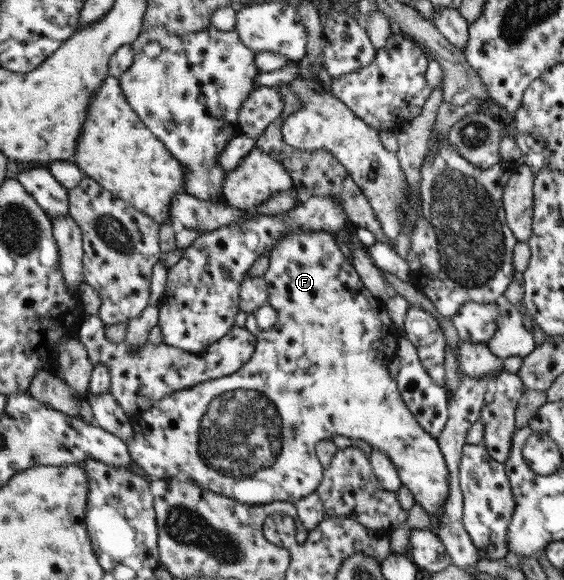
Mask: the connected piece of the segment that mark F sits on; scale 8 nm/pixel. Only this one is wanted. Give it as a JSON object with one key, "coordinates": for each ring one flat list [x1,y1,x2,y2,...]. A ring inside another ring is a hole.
{"coordinates":[[287,230,287,233,280,240,277,240,277,243,274,244,274,246,269,250,268,267,261,277,268,291,267,302,270,305,270,308,276,312,276,322,274,322,270,328,260,329,256,325,256,321,254,320,252,313,248,313,246,315,243,327,254,338,254,353,250,356,250,359,248,359,248,363,244,363,244,365,242,365,242,367,240,367,237,372,234,372,229,376,222,376,216,380,208,380,204,383,200,383,198,386,190,387,187,389,180,389,179,391,168,394,160,400,160,404,156,404,156,408,152,408,146,411,146,413,144,413,144,415,142,415,140,418,132,418,132,426,135,430,135,437,134,440,132,442,128,442,128,444,133,459,137,463,138,467,142,469,142,471,144,471,148,476,151,476,152,479,155,480,174,479,174,477,182,476,185,479,192,480,192,483,196,484,196,487,200,487,204,490,209,490,210,492,215,492,216,494,237,500,242,504,268,504,270,502,274,502,275,500,285,500,286,502,295,503,297,500,300,500,301,498,304,498,305,496,315,492,316,487,318,487,318,484,320,484,322,480,322,468,318,462,317,456,315,455,316,443,320,442,321,440,331,440,334,435,340,435,346,436,346,438,349,438,352,442,356,439,365,440,368,442,368,444,370,444,372,449,386,453,388,458,392,461,392,466,396,468,396,474,398,474,398,480,400,480,401,486,406,487,411,492,414,502,420,504,420,506,425,510,427,514,433,513,443,506,445,500,447,499,448,467,446,467,446,464,444,464,442,453,439,451,437,445,437,439,432,438,427,432,424,432,424,429,420,428,420,425,416,422,414,416,412,416,412,414,408,411,408,408,406,408,404,402,402,402,402,398,400,398,400,394,396,386,396,381,394,380,394,374,391,373,388,368,391,364,391,361,396,359,397,341,399,340,400,334,393,326,390,317,388,317,384,304,372,296,372,294,364,287,364,285,362,285,360,277,358,277,358,274,354,271,354,268,350,262,344,258,344,255,337,248,338,246,336,246,333,233,324,232,323,230]]}

